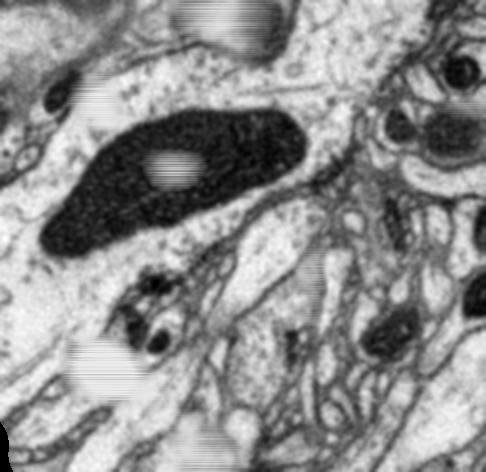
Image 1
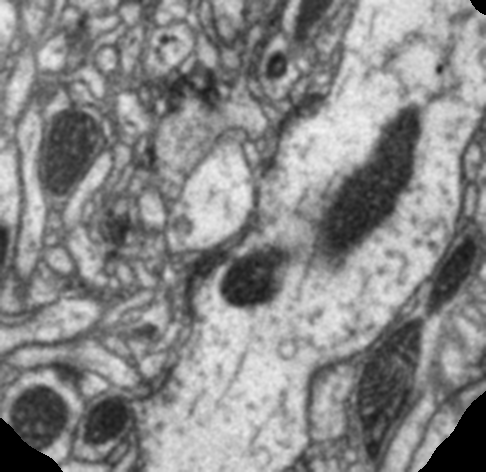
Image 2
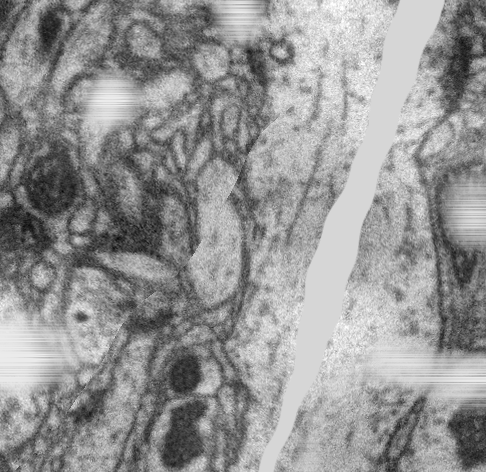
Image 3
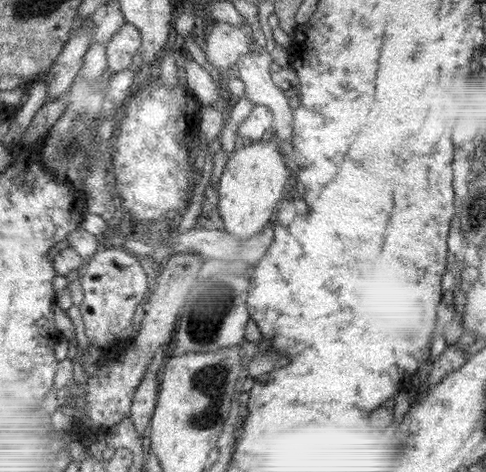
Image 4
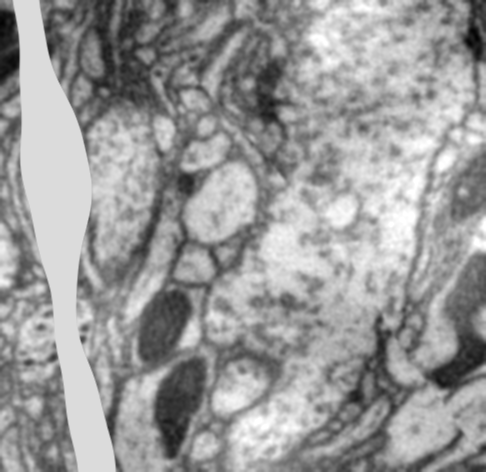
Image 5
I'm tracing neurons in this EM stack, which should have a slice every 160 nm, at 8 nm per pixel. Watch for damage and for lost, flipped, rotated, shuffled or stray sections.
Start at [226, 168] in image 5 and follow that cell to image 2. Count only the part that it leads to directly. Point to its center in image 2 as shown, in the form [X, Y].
[218, 199]

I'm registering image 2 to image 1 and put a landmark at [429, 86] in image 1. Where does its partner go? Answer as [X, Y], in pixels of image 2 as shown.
[135, 389]

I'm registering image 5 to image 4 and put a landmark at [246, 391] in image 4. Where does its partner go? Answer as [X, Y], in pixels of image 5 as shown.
[200, 429]

